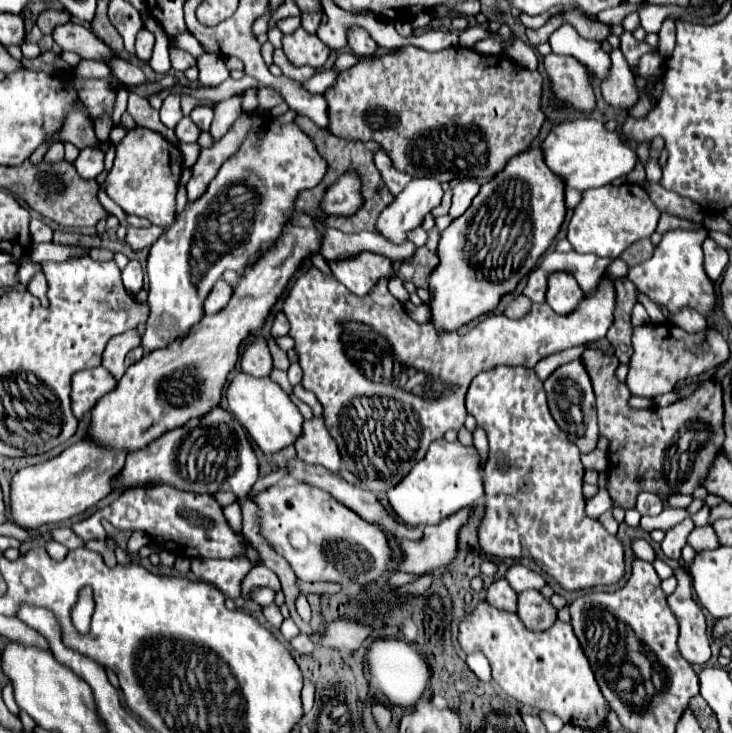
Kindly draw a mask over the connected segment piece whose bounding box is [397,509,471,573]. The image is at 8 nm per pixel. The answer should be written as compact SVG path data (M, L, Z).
M461 509L453 517L437 525L425 525L419 541L401 541L403 559L397 565L399 573L425 573L451 563L457 555L457 533L469 519L471 509Z

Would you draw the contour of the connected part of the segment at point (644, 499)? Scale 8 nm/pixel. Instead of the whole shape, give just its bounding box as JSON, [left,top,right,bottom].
[635,491,663,515]

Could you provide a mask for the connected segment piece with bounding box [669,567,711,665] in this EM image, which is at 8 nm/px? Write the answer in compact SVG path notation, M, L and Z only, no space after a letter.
M685 567L675 569L677 589L669 597L669 607L677 615L679 621L679 653L691 665L699 663L705 665L711 657L711 635L707 631L707 621L701 605L693 599L691 591L691 577Z

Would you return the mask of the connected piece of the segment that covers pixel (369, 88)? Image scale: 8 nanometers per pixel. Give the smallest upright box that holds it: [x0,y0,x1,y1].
[325,45,545,183]

